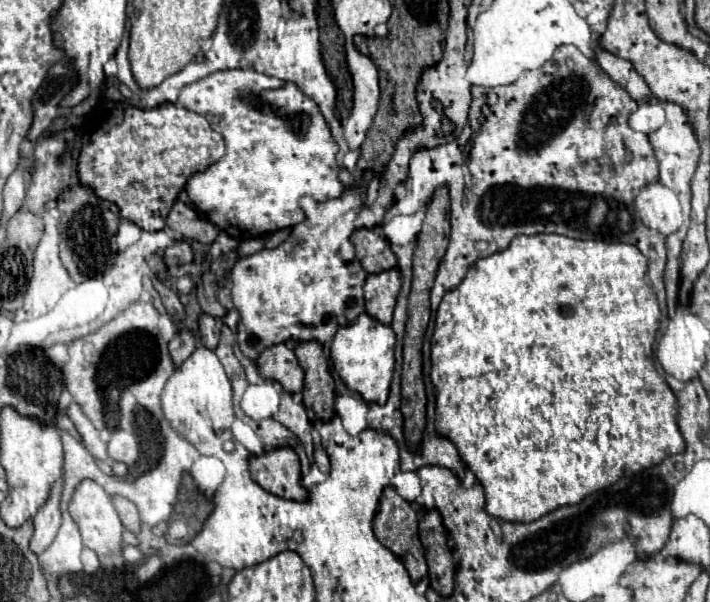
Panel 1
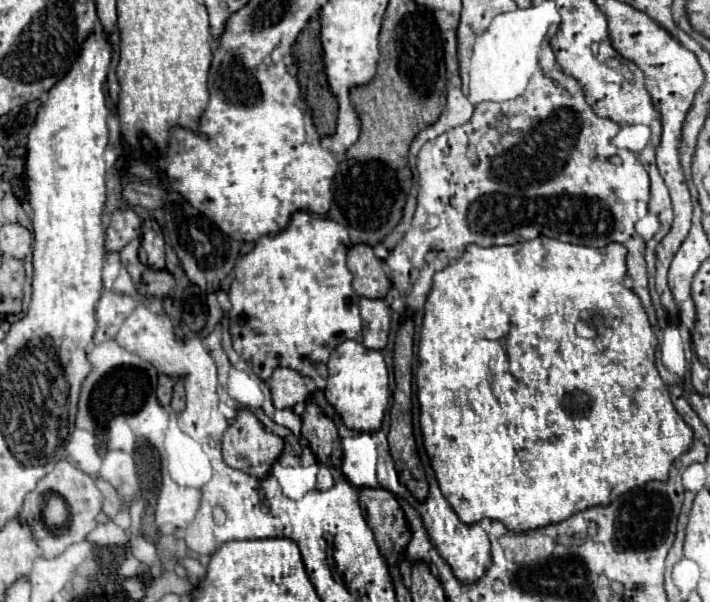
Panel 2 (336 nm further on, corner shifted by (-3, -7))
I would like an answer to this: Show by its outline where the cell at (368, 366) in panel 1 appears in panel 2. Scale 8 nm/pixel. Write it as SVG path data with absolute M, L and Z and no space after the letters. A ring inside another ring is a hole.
M345 340L333 350L327 368L329 376L327 376L325 398L341 416L343 424L359 432L379 430L389 404L389 372L381 352L367 350L363 344L355 340Z

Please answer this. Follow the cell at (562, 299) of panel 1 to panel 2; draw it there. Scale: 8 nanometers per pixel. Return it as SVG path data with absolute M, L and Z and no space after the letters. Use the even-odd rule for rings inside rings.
M539 236L535 240L513 246L479 248L475 244L469 244L461 258L433 276L433 288L425 302L425 316L420 329L419 368L415 374L417 400L421 406L421 432L425 452L431 460L431 468L435 470L435 478L443 490L443 496L463 524L477 524L481 518L491 518L503 522L507 530L527 532L543 528L547 524L563 522L585 508L611 504L623 490L633 490L653 480L665 482L669 478L671 464L691 448L693 430L673 408L669 390L655 368L657 338L649 326L641 300L623 284L623 278L627 274L625 256L625 246L617 242L609 244L603 250L595 250ZM583 310L603 316L605 330L595 340L579 338L575 334L575 324Z

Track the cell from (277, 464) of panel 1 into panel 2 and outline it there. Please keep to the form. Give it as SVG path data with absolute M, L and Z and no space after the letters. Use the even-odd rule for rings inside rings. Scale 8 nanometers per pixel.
M239 408L235 422L229 424L225 434L223 434L223 458L225 458L225 462L231 468L237 468L237 470L243 470L247 474L255 474L257 478L261 478L271 470L271 462L275 462L281 452L283 452L283 440L275 434L265 432L265 428L261 426L261 422L257 420L257 416L251 410Z

